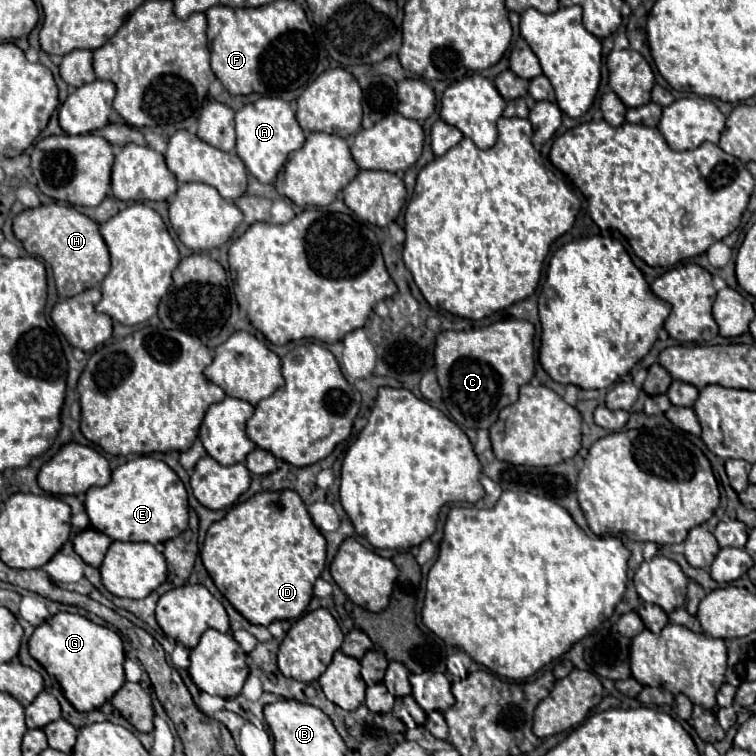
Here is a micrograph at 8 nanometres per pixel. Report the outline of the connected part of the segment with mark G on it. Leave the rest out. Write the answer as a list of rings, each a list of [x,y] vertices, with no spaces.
[[[56,613],[38,625],[28,639],[30,655],[56,677],[64,697],[78,711],[100,709],[124,685],[124,645],[116,631],[96,625],[76,613]]]

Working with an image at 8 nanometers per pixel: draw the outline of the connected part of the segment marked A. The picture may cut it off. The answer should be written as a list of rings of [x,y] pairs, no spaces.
[[[260,97],[254,103],[244,105],[234,115],[236,127],[236,155],[244,161],[246,169],[260,181],[272,183],[292,151],[304,145],[304,133],[296,121],[296,115],[288,101],[280,97]]]

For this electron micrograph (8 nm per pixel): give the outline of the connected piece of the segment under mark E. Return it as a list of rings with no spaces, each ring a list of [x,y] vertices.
[[[150,455],[134,457],[112,471],[112,481],[104,487],[90,487],[84,501],[92,527],[114,541],[164,543],[178,537],[188,527],[188,493],[180,477],[160,459]]]

